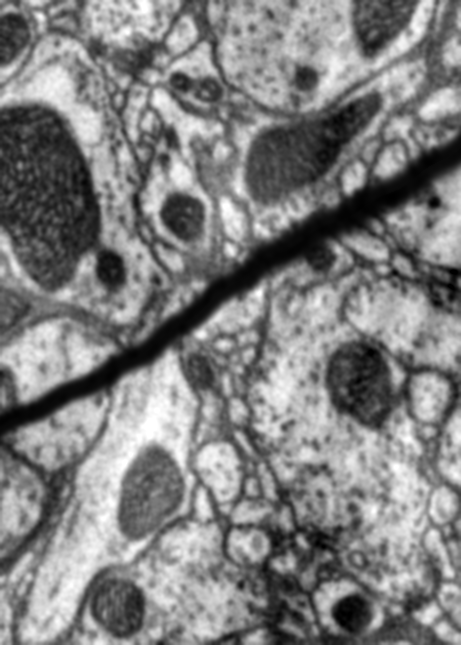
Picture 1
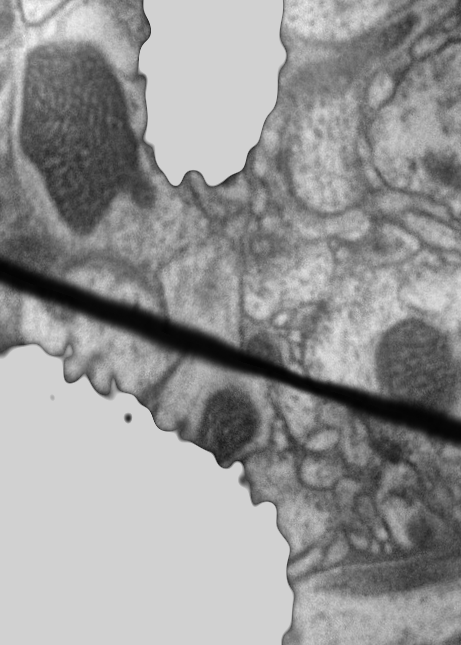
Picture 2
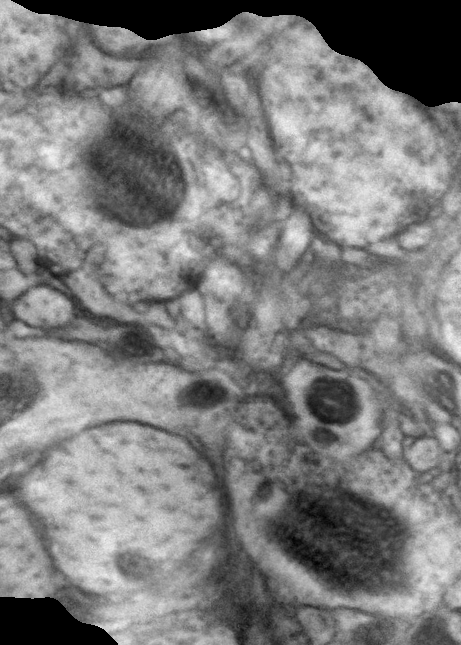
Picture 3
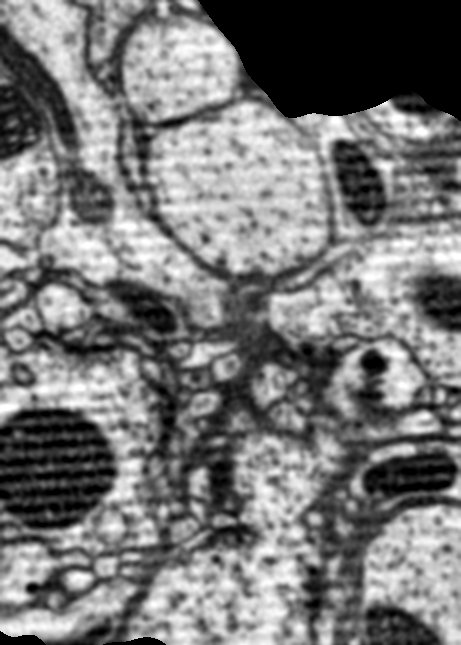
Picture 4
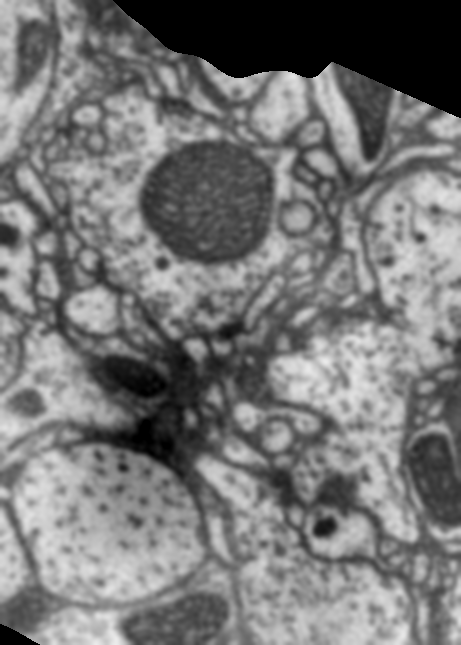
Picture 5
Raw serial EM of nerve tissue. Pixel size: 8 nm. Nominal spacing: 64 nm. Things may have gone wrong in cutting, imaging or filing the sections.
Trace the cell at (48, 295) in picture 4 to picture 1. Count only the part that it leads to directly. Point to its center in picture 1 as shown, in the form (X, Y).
(220, 467)

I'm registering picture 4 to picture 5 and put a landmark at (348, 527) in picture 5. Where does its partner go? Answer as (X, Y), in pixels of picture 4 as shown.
(387, 375)

